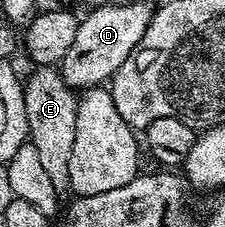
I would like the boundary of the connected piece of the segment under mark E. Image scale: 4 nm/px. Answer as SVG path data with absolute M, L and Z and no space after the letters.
M36 66L29 77L24 80L24 101L25 113L27 113L27 123L29 129L29 141L33 144L39 154L44 170L47 172L51 183L59 197L65 197L65 194L72 192L70 185L70 161L71 152L75 143L75 121L77 120L77 97L74 90L67 86L63 81L60 70L56 66L42 67Z

